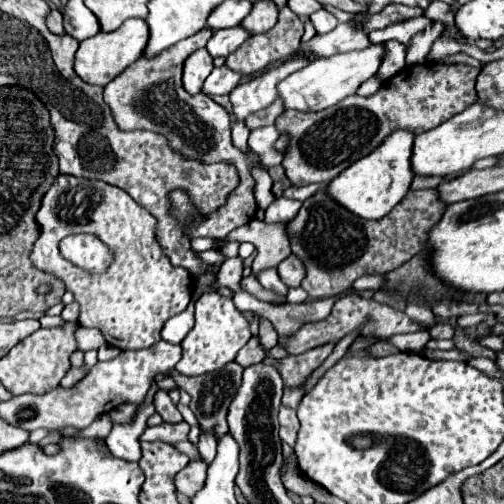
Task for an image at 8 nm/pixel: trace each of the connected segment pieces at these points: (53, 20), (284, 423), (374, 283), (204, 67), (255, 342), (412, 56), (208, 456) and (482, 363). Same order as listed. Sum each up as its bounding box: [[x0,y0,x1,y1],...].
[[48,8,64,34],[280,406,300,446],[352,275,383,291],[182,48,214,94],[236,336,264,368],[406,22,442,66],[196,430,216,464],[468,358,500,378]]

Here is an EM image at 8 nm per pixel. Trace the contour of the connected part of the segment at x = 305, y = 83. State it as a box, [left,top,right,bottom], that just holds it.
[278,44,382,112]

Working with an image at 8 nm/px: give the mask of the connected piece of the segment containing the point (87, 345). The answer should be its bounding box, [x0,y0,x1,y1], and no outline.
[75,326,104,352]

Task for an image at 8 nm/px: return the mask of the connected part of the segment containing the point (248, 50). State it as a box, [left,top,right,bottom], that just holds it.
[226,6,302,74]

